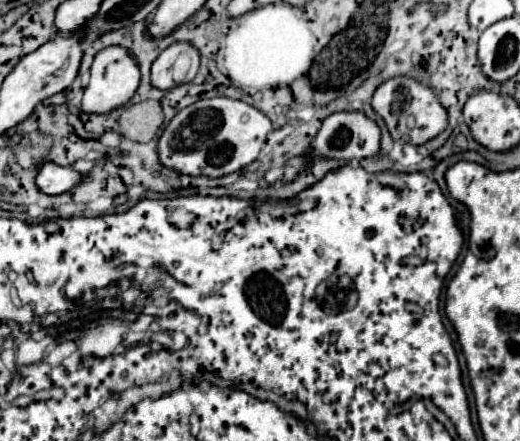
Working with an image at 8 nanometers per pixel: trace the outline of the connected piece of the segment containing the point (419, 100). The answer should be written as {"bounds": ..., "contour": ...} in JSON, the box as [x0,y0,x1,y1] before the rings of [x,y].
{"bounds":[372,76,448,144],"contour":[[[396,76],[380,84],[372,96],[372,108],[384,118],[394,142],[402,144],[424,144],[438,136],[448,124],[446,108],[438,102],[436,90],[420,80],[414,80],[412,76]]]}

